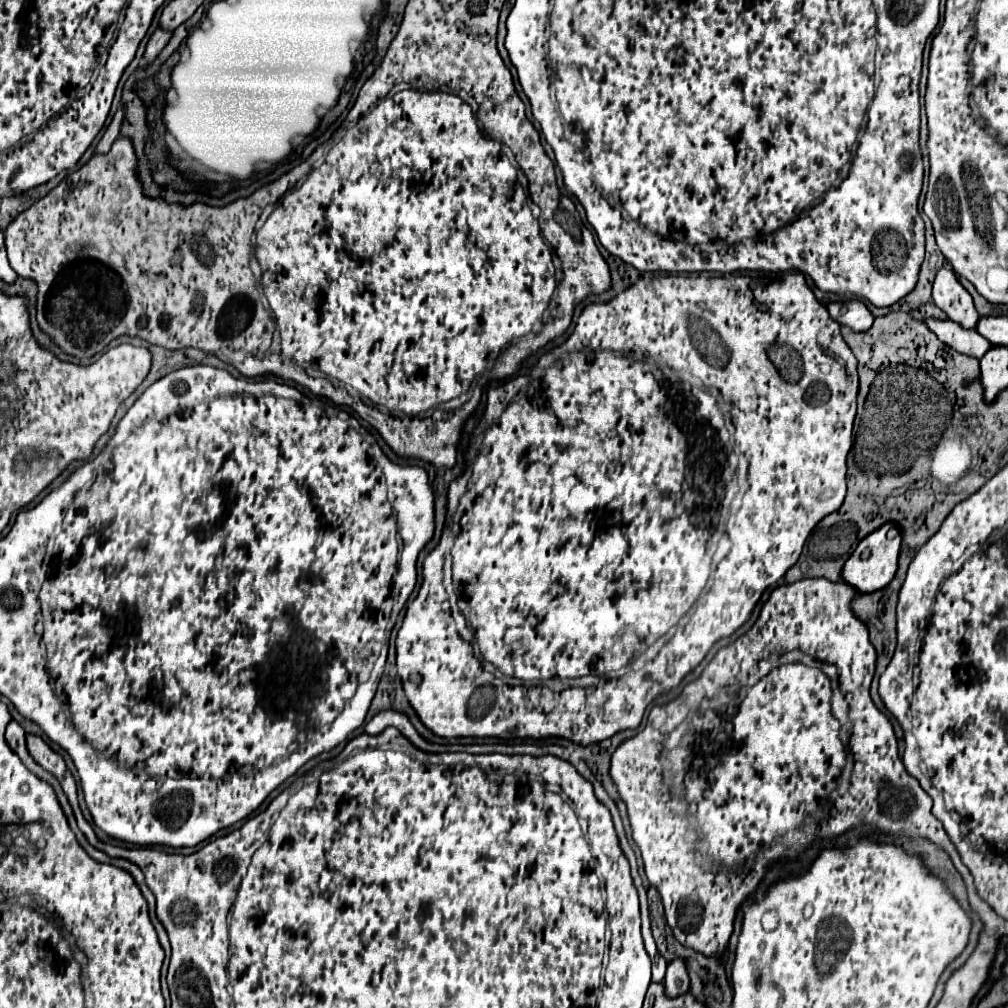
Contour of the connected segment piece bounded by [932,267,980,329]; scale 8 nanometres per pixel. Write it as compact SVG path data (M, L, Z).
M942 267L936 273L932 299L958 325L962 325L966 329L976 327L976 321L980 315L974 309L970 293L962 287L962 283L956 279L956 275L950 267Z

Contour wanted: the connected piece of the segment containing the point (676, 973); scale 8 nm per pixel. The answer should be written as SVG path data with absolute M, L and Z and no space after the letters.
M674 959L668 965L666 977L664 977L664 987L666 987L668 997L680 997L688 991L690 983L688 983L688 973L686 973L686 967L684 967L682 959Z

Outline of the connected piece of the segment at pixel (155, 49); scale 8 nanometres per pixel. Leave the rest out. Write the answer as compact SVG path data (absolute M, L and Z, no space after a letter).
M156 29L152 33L152 37L150 37L148 45L146 45L146 51L144 51L144 65L150 65L158 57L158 53L166 47L166 43L170 41L170 37L172 37L172 33L166 33L162 29Z

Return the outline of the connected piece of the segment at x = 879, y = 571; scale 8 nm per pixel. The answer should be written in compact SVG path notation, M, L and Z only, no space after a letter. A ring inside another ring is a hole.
M884 523L868 537L864 537L844 565L844 581L852 583L860 593L872 593L876 589L882 589L894 579L902 539L900 535L888 539L886 533L890 527L892 523ZM866 547L870 549L870 557L862 557L862 551Z

